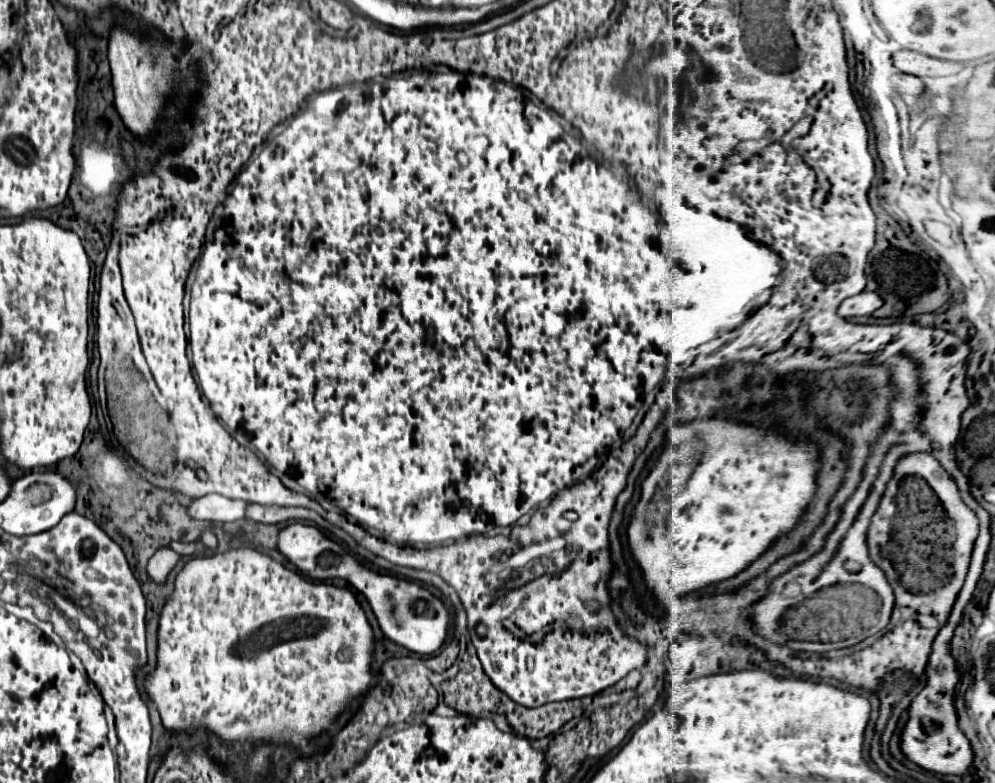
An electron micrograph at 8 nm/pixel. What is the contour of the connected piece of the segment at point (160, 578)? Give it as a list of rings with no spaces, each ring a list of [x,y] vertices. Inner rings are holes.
[[[169,547],[158,549],[156,555],[148,561],[148,575],[154,579],[154,583],[164,585],[166,583],[166,575],[174,569],[174,565],[180,561],[180,553],[172,551]]]

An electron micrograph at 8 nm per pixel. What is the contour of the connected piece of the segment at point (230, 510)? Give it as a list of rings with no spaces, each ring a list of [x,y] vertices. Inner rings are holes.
[[[204,495],[190,503],[188,515],[198,521],[210,521],[210,523],[226,523],[236,521],[244,517],[246,501],[228,499],[222,495]]]

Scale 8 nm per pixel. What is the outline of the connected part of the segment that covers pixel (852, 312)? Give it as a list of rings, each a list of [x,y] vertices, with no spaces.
[[[862,291],[858,295],[852,295],[848,299],[844,299],[836,313],[844,319],[848,317],[860,317],[860,315],[870,315],[874,313],[878,307],[882,307],[882,299],[876,295],[876,293],[868,293],[868,291]]]

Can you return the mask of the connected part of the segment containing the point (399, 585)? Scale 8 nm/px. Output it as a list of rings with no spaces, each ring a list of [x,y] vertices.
[[[292,523],[292,525],[284,527],[278,533],[276,547],[302,575],[306,575],[310,579],[318,579],[318,581],[340,577],[340,579],[346,579],[354,589],[364,593],[364,597],[368,599],[368,603],[378,619],[382,633],[390,641],[402,645],[414,653],[420,653],[420,655],[430,655],[442,647],[446,633],[448,633],[450,615],[448,615],[444,603],[438,597],[434,601],[434,595],[428,589],[416,585],[414,581],[406,581],[406,579],[386,573],[374,573],[374,571],[362,567],[352,555],[348,555],[338,543],[328,539],[314,525]]]

